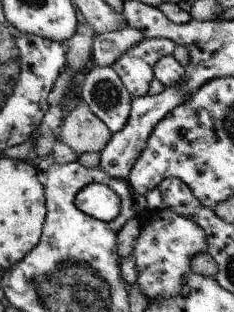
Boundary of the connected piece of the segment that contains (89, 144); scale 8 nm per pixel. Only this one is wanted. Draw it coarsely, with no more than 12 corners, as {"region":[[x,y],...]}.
{"region":[[86,103],[62,117],[55,137],[78,155],[113,136]]}

